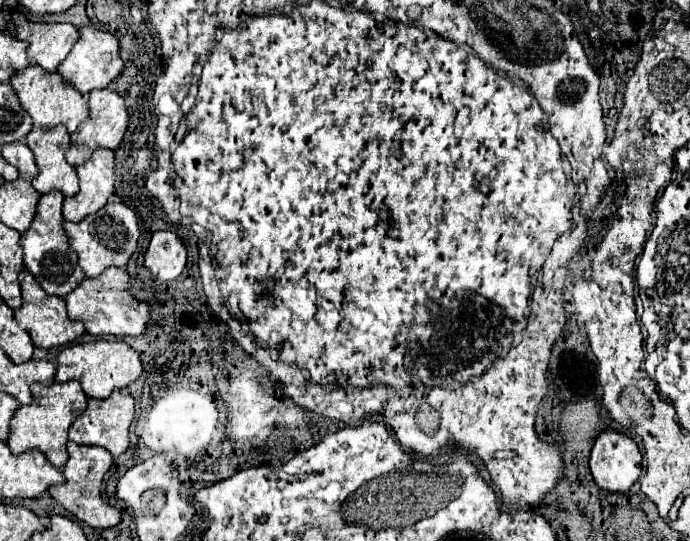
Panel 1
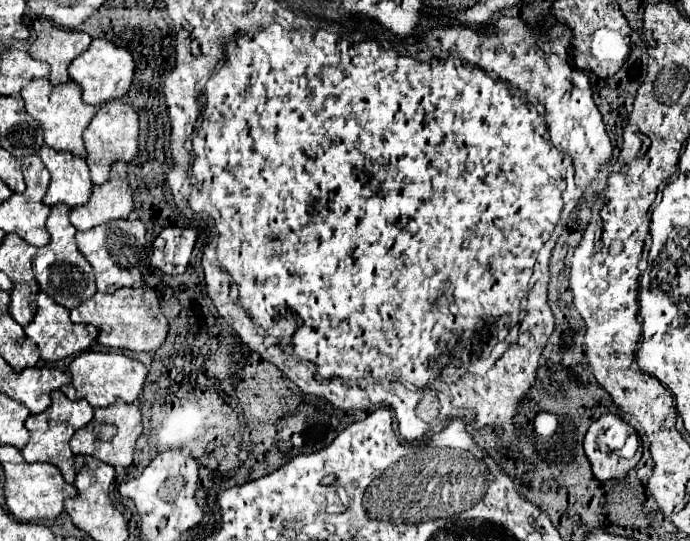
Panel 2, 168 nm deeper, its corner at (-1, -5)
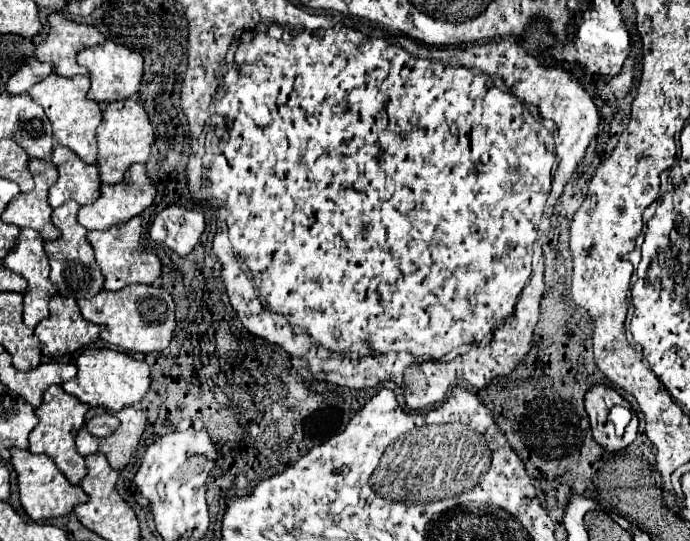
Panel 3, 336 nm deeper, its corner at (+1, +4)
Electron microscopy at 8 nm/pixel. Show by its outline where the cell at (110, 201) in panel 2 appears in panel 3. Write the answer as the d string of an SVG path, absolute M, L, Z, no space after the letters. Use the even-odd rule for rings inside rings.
M136 163L124 175L124 181L114 185L100 185L100 197L92 205L82 205L78 211L78 223L86 229L108 229L116 223L122 223L134 215L140 215L154 199L154 187L146 175L142 163Z

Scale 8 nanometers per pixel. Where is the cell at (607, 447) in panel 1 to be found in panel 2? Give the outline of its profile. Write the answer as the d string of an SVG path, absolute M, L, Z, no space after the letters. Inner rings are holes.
M602 414L584 436L584 450L592 464L592 472L598 480L624 478L640 460L642 448L638 446L634 458L626 460L616 456L616 448L624 446L624 440L632 434L632 426L626 424L620 416Z

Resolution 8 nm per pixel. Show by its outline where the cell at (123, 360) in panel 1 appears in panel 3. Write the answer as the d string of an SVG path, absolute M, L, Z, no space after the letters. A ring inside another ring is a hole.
M86 349L76 357L78 375L74 381L64 383L62 387L66 393L78 397L80 401L88 403L90 407L106 405L110 411L120 411L128 405L140 403L150 387L150 369L144 361L134 359L132 355L118 351L118 349Z

